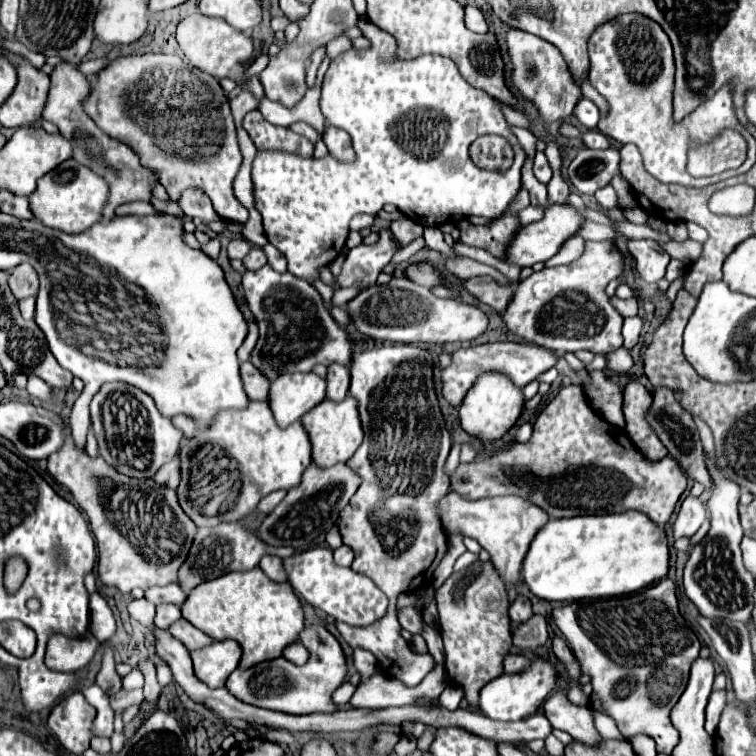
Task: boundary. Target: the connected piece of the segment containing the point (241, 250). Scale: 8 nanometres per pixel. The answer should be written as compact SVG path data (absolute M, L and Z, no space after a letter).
M232 239L232 241L228 243L226 251L228 251L228 257L230 257L230 259L242 259L242 257L250 251L250 243L244 241L244 239Z

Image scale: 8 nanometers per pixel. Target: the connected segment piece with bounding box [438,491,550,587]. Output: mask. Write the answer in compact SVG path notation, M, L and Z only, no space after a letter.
M450 491L438 505L438 513L442 519L442 525L446 533L462 533L464 537L474 537L490 555L492 563L500 571L502 579L506 581L508 587L516 585L520 579L520 567L522 561L528 553L530 541L550 521L550 515L542 513L536 505L530 505L524 497L486 497L486 499L476 499L476 501L466 501L458 493Z

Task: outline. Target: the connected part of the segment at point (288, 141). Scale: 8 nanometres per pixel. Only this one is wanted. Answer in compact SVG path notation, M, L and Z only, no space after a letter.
M250 111L244 117L242 127L248 131L256 149L282 149L286 153L298 153L298 157L312 157L314 145L302 137L292 133L288 127L276 127L268 123L260 111Z

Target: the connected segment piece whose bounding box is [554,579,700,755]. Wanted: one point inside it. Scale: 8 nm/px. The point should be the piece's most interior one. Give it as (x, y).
(637, 649)

